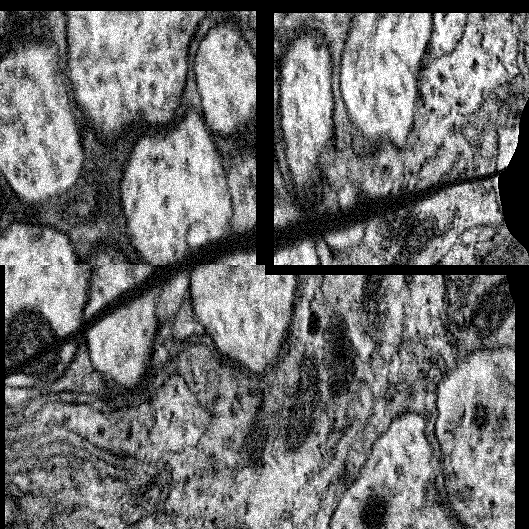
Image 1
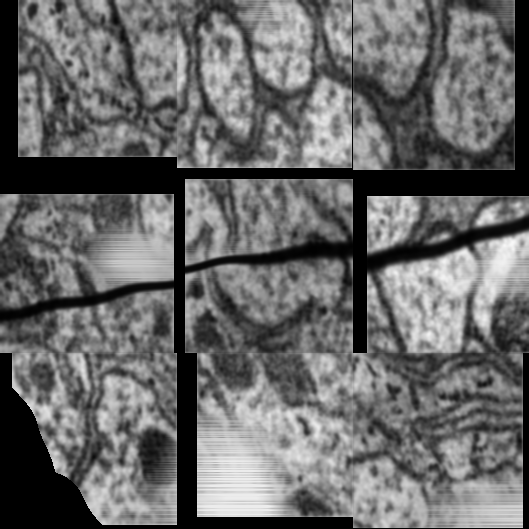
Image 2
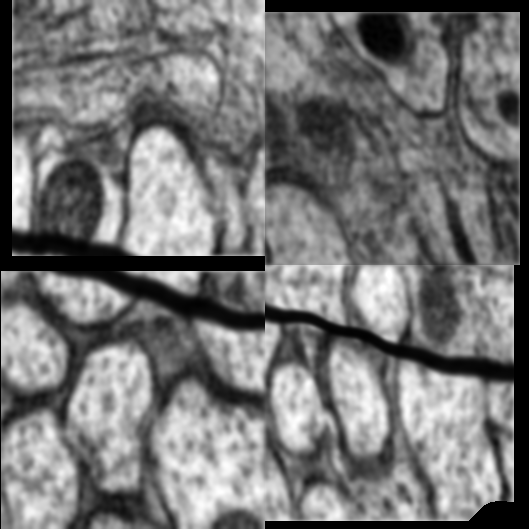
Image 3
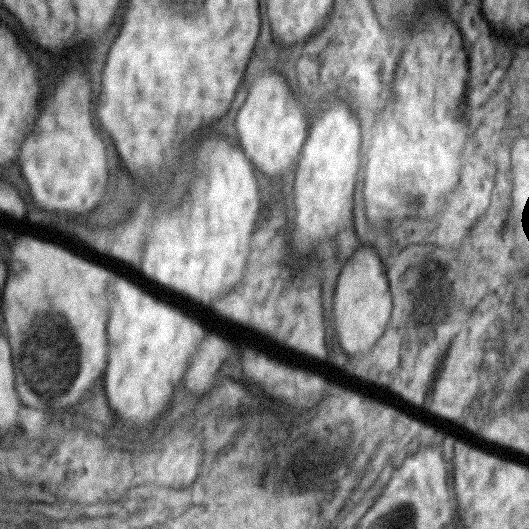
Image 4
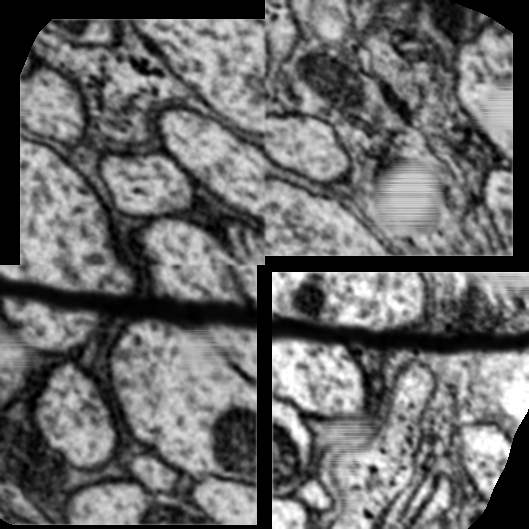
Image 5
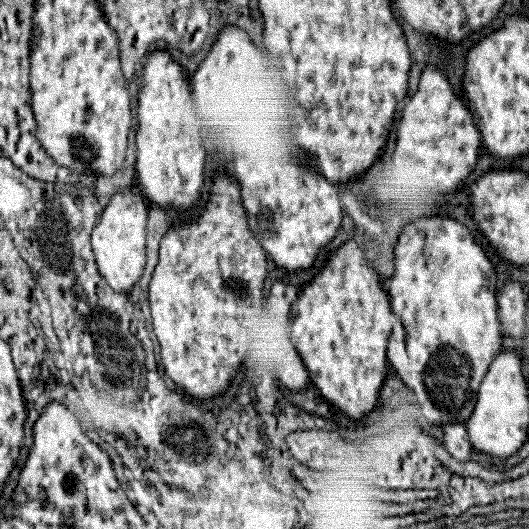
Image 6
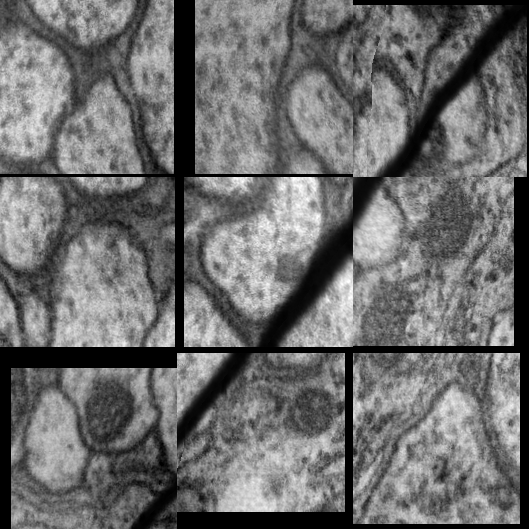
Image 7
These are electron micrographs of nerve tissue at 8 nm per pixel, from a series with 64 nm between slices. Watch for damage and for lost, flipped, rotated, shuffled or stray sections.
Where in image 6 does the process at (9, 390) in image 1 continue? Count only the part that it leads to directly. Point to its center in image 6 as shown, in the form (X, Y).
(455, 440)

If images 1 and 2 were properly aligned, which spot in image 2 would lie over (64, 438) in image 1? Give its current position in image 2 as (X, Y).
(480, 399)

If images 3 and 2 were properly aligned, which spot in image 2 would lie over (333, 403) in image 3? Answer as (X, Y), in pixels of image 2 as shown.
(252, 86)

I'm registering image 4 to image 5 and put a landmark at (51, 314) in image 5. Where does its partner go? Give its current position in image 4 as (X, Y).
(59, 166)

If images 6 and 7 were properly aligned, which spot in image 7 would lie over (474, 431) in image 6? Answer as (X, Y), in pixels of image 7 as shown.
(79, 457)

